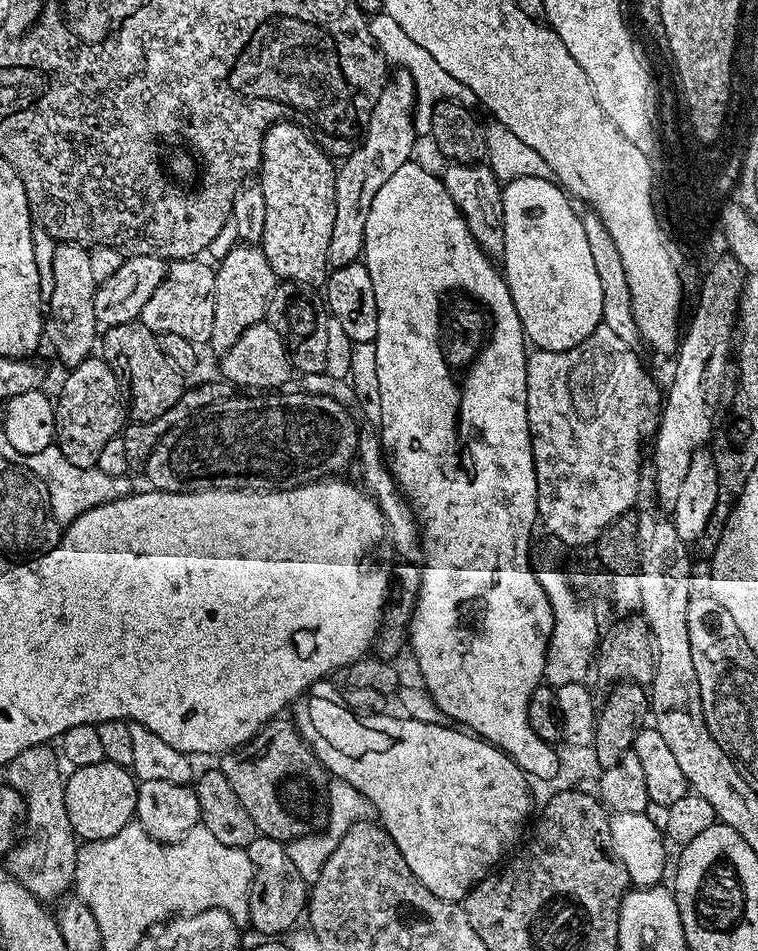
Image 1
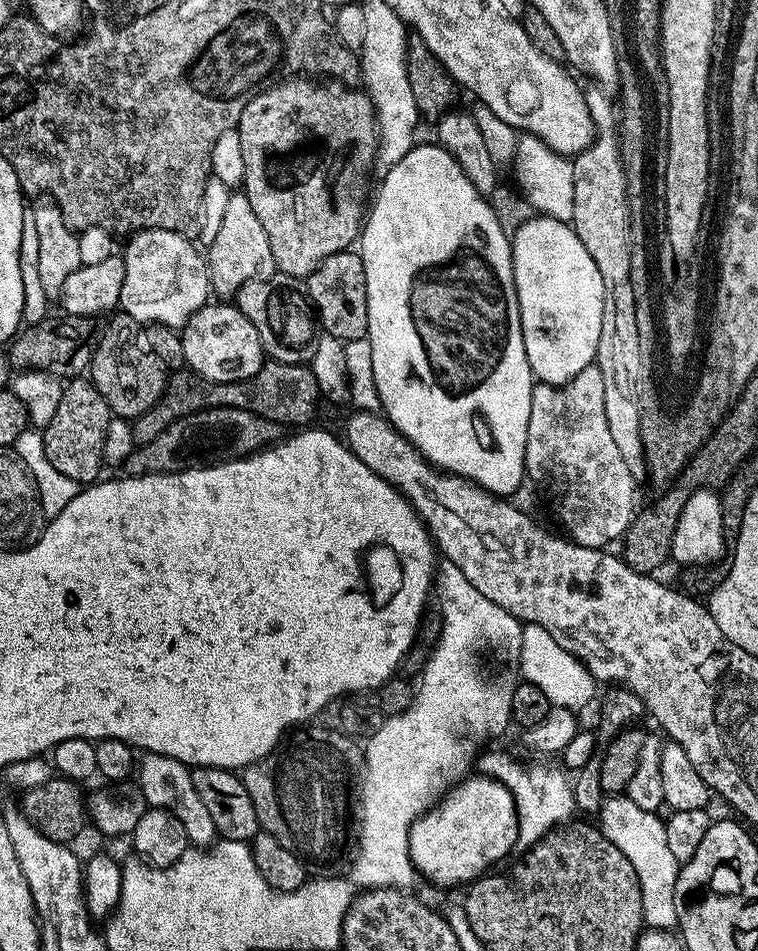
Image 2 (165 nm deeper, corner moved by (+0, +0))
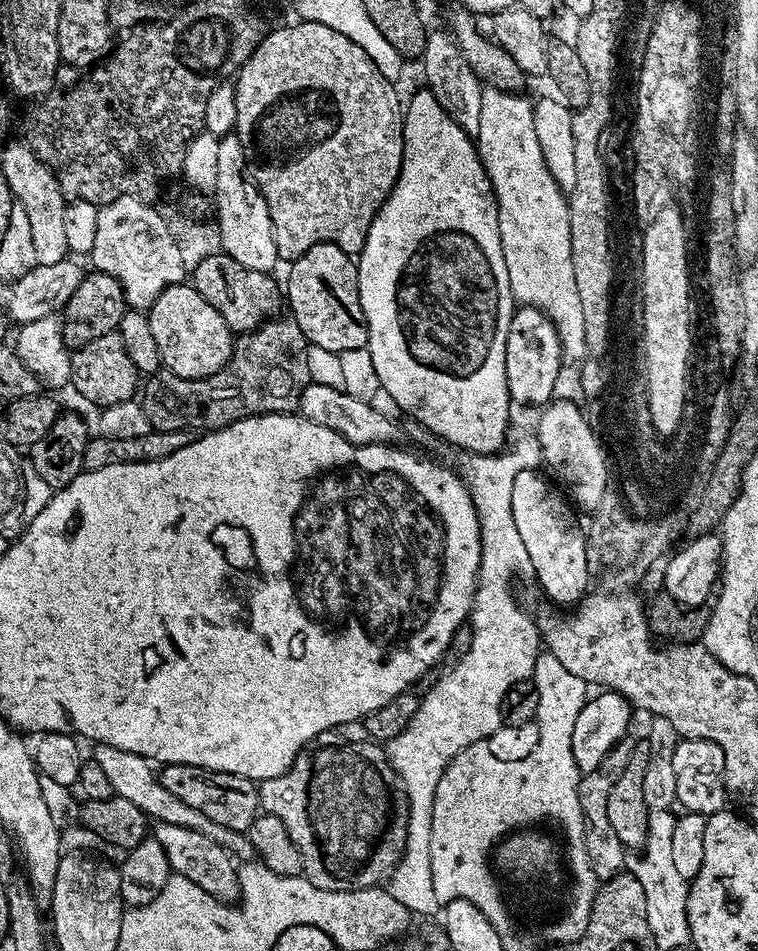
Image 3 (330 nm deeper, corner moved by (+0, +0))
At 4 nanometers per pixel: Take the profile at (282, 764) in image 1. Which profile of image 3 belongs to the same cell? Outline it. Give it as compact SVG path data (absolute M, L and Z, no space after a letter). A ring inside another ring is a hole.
M325 734L301 748L296 760L278 778L259 781L260 807L279 818L290 833L290 842L302 854L304 876L322 890L356 891L387 881L402 858L408 833L408 795L402 778L392 768L388 753L367 739L340 740Z

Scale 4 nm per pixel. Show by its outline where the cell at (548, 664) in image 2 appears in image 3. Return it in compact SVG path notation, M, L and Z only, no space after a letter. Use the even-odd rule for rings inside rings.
M541 651L540 657L536 659L536 665L532 671L531 680L536 684L538 690L538 706L539 710L536 711L536 725L538 726L538 746L534 746L534 750L528 757L522 758L518 762L502 762L498 758L491 758L488 755L487 747L483 743L471 744L466 746L466 750L462 750L457 754L455 758L450 762L450 766L446 766L446 770L442 774L442 778L438 782L438 790L434 790L434 810L432 811L432 821L430 822L430 870L434 874L434 890L436 891L436 897L439 898L441 905L446 905L454 899L466 899L467 902L472 902L474 906L478 908L486 916L490 923L492 923L496 929L503 929L505 927L502 916L502 910L499 909L496 888L493 887L492 877L488 874L488 869L484 867L484 851L487 849L488 844L491 843L491 839L495 839L496 836L502 837L502 834L506 834L506 829L513 824L519 824L521 827L525 826L540 826L545 821L555 821L564 824L565 832L568 832L568 840L571 841L572 847L567 847L566 851L569 853L570 868L575 869L576 880L579 880L577 888L577 902L582 910L591 912L592 899L596 896L596 889L593 887L593 874L591 868L588 866L588 860L590 854L586 854L586 846L584 845L584 815L582 814L582 806L578 803L578 786L580 785L581 773L578 770L578 766L574 762L574 750L570 746L570 738L574 735L574 722L578 719L578 714L582 710L585 700L589 699L590 688L585 684L582 678L578 678L578 674L561 674L558 671L558 665L554 654L550 651Z

